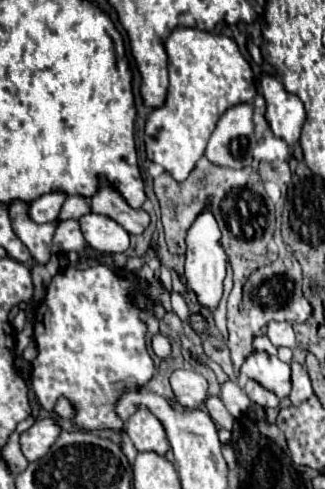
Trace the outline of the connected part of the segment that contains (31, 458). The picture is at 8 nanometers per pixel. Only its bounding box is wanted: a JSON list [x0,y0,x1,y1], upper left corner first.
[20,418,60,462]

